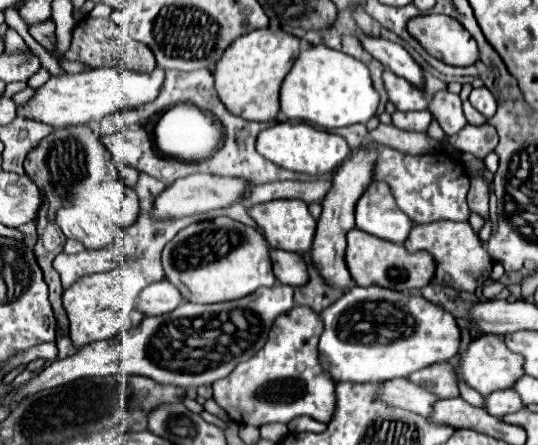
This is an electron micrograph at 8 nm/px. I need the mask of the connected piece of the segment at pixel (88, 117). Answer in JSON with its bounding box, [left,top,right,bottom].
[16,68,166,128]

